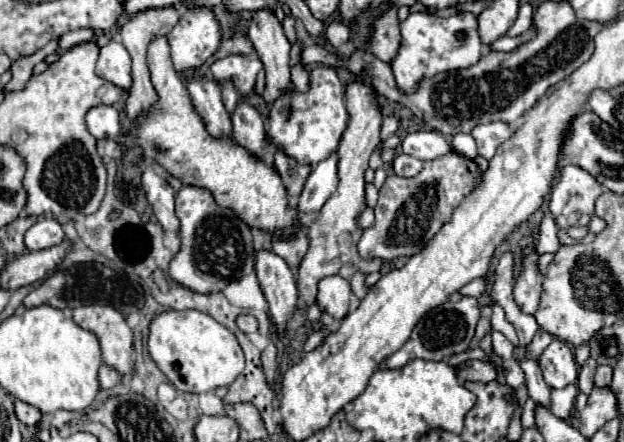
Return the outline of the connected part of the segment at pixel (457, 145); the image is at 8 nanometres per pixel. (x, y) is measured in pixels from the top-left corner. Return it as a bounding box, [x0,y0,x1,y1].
[452,133,476,159]

